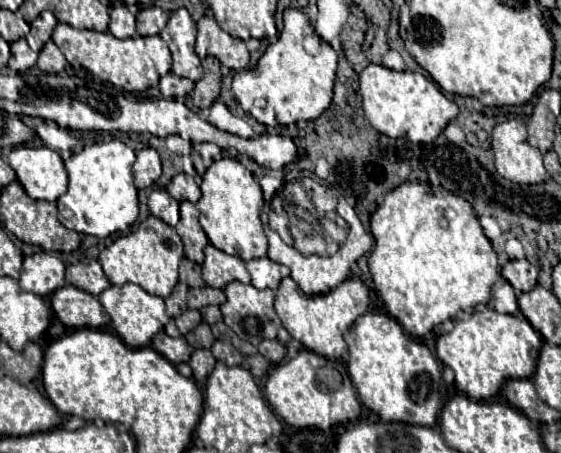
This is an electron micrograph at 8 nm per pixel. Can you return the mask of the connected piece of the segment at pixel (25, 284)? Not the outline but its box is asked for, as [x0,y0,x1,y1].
[19,252,65,296]

